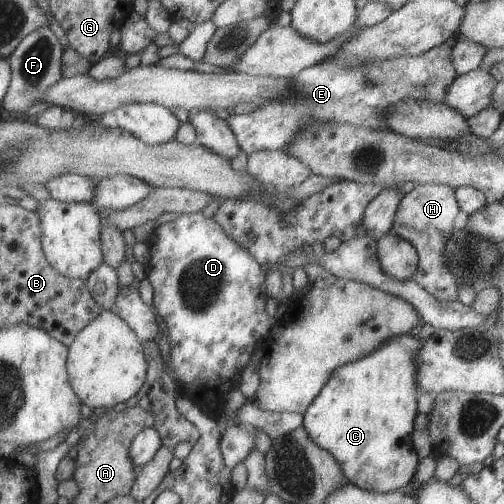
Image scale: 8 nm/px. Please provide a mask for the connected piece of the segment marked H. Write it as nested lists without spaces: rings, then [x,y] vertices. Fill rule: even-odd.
[[[437,183],[416,184],[416,188],[406,194],[400,202],[391,231],[400,238],[405,238],[415,246],[419,256],[419,265],[412,279],[416,280],[428,294],[440,301],[454,302],[459,298],[455,276],[446,266],[444,248],[448,238],[456,232],[454,218],[460,212],[455,190]]]

